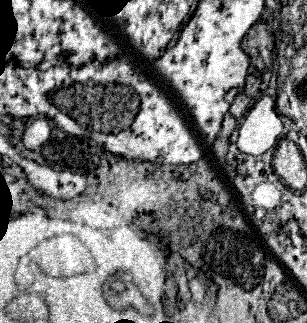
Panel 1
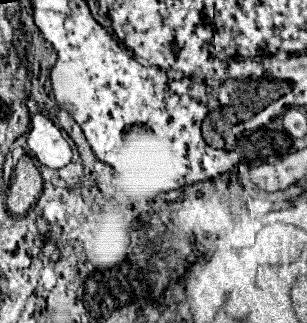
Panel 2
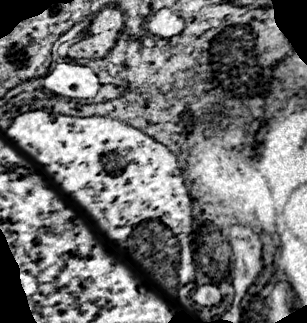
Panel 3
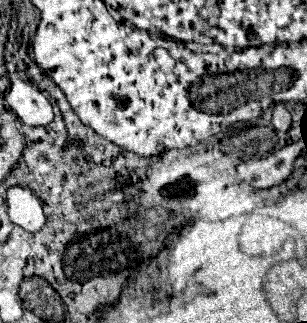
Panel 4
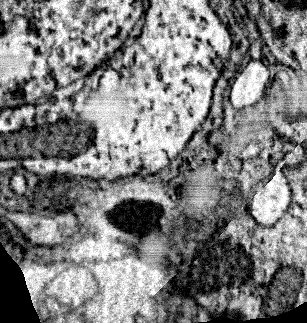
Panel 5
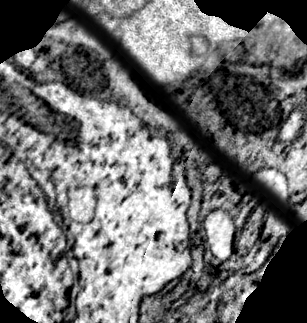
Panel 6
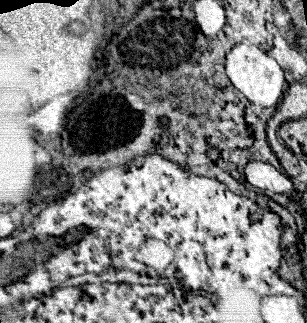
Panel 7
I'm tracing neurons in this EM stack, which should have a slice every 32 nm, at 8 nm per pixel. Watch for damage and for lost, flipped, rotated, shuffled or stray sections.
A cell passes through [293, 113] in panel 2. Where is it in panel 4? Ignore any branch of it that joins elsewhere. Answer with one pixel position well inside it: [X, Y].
[281, 120]

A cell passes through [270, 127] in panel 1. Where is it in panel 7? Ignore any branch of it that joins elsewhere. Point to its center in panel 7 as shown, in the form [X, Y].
[264, 176]

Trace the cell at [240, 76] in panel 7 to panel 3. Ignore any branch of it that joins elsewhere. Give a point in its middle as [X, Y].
[165, 24]

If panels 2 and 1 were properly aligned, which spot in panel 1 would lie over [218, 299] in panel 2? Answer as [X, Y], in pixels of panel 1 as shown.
[134, 276]

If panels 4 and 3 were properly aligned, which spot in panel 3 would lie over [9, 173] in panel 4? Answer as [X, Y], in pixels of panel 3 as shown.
[122, 29]

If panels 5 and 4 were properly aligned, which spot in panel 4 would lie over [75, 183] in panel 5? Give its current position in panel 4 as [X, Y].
[228, 138]

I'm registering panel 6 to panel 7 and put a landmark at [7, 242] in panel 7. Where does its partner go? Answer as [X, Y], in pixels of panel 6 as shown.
[12, 71]

